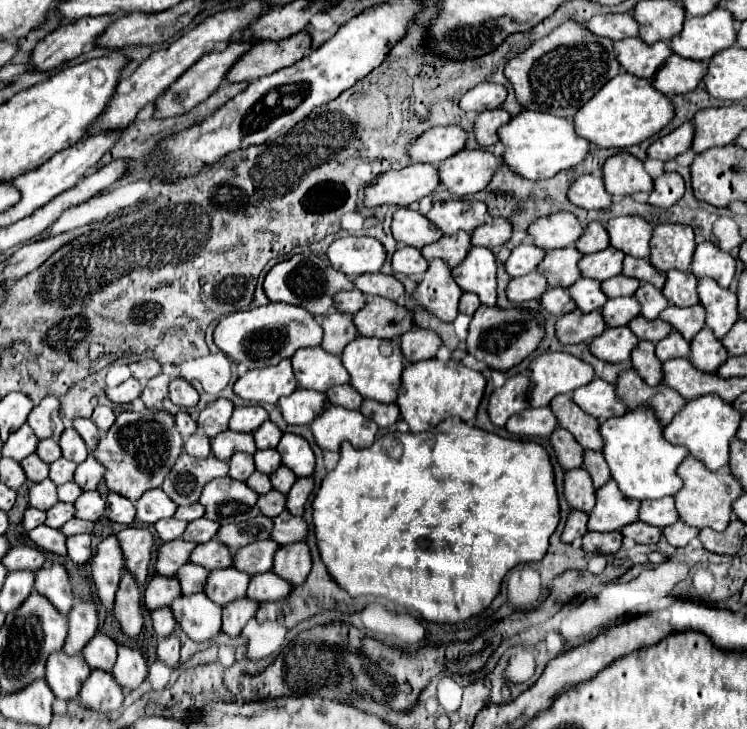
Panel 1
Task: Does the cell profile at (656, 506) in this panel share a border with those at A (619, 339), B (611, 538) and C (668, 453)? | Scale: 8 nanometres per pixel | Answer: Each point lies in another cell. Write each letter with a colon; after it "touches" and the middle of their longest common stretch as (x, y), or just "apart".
A: apart
B: apart
C: touches (658, 497)

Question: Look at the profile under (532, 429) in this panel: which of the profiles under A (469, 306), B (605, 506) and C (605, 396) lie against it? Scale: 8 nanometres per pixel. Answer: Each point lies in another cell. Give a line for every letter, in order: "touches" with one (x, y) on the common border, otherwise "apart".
A: apart
B: apart
C: apart

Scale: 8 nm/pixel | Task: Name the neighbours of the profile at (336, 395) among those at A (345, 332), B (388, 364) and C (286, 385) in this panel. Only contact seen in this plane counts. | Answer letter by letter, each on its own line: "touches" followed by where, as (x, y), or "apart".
A: apart
B: touches (356, 390)
C: apart

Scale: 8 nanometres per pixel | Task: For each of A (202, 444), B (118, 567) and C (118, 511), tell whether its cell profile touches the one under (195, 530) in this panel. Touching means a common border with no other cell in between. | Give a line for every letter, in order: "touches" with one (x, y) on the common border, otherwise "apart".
A: apart
B: apart
C: apart

